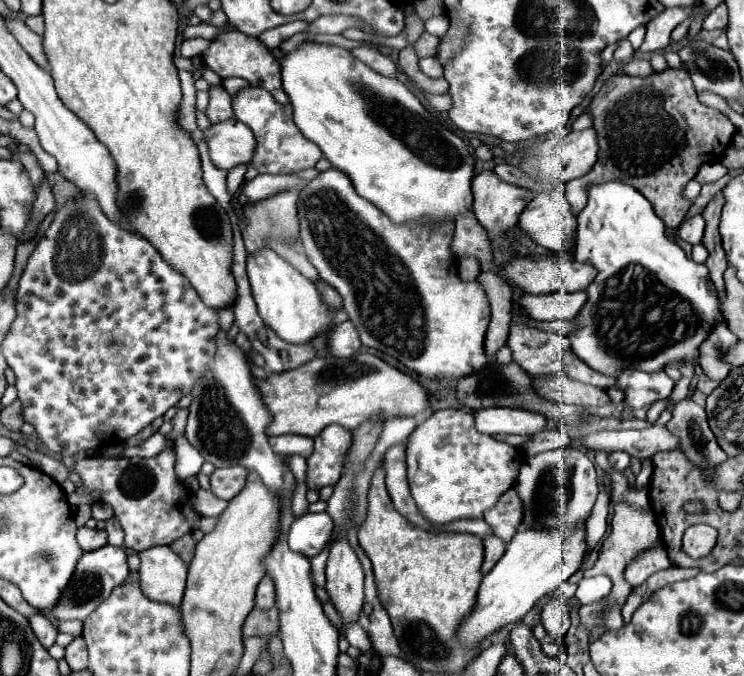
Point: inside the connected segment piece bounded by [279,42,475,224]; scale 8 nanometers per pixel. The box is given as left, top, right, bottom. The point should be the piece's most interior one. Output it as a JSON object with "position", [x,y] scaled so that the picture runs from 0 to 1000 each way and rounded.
{"position":[503,191]}

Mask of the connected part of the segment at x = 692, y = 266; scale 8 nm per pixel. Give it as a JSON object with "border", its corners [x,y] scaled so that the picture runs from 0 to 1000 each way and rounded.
{"border":[[[819,269],[792,281],[792,299],[778,317],[773,385],[781,391],[794,391],[805,402],[786,429],[789,450],[778,459],[778,467],[773,470],[776,485],[767,488],[762,500],[770,521],[808,553],[829,559],[843,544],[886,550],[899,538],[937,538],[940,509],[950,503],[961,479],[977,473],[972,467],[969,441],[958,429],[956,411],[950,408],[950,393],[926,385],[918,367],[907,355],[897,352],[894,340],[894,331],[878,314],[872,296],[859,290],[853,278],[835,269]]]}

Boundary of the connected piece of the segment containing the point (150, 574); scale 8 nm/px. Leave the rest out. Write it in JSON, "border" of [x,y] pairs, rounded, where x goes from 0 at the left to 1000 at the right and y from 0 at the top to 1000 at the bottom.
{"border":[[[206,808],[187,820],[190,873],[198,885],[230,896],[241,896],[249,876],[251,834],[227,808]]]}

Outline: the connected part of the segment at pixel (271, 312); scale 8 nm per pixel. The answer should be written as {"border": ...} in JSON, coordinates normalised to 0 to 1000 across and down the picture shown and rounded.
{"border":[[[351,370],[332,379],[332,405],[348,467],[372,497],[378,497],[378,503],[386,503],[388,509],[415,509],[423,497],[431,497],[448,479],[466,473],[461,459],[448,462],[440,456],[434,441],[429,441],[426,423],[367,370]]]}

